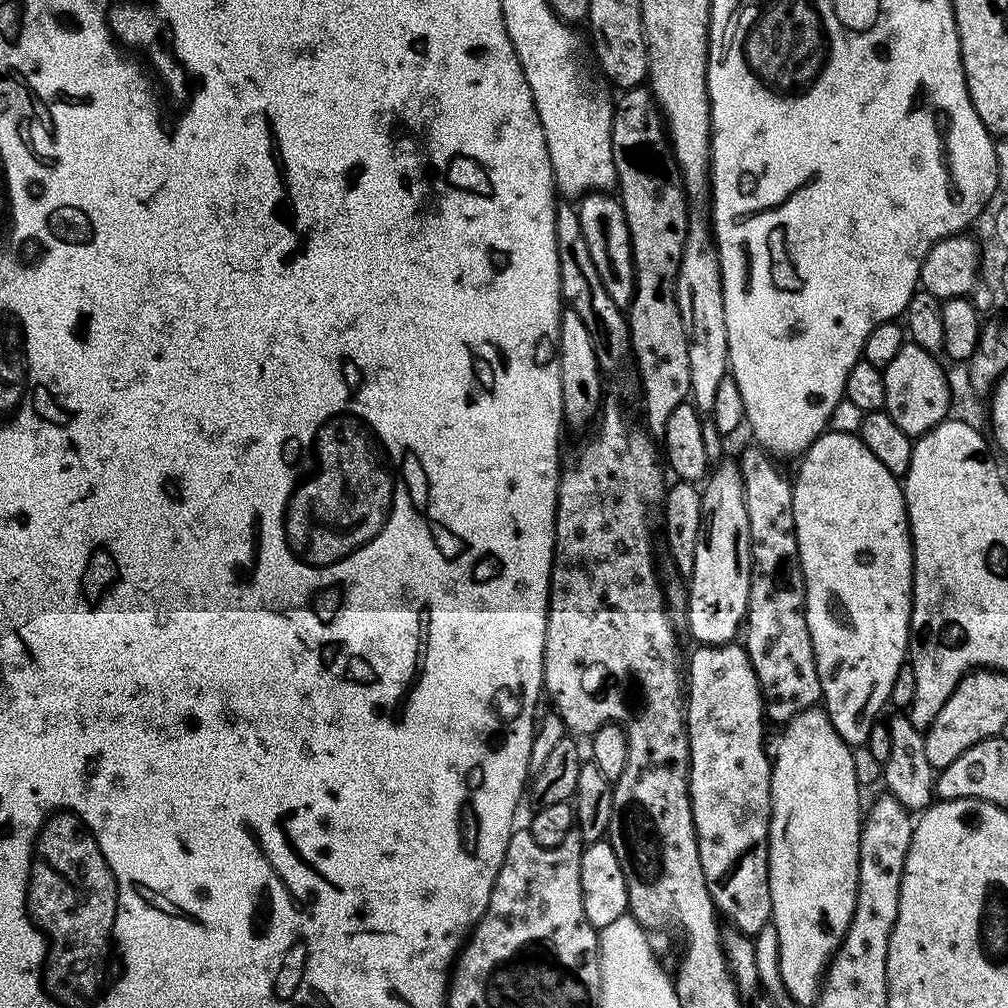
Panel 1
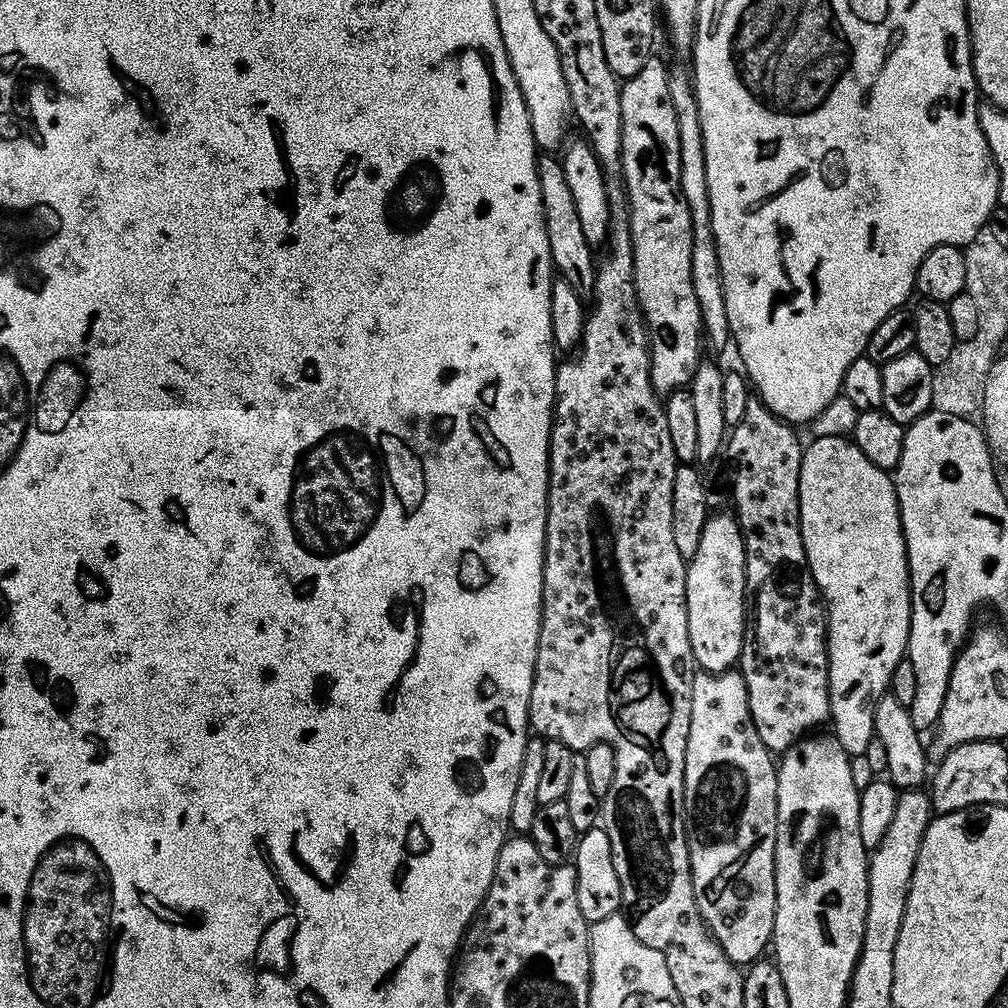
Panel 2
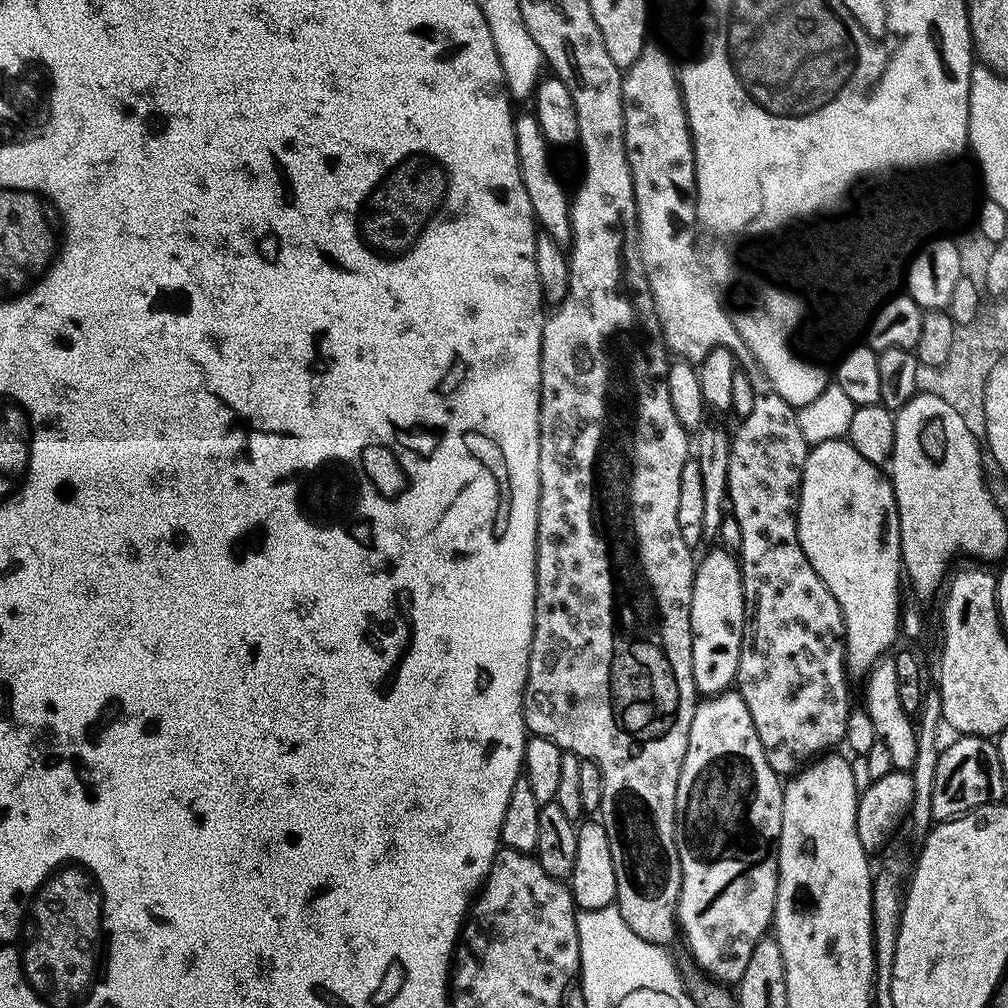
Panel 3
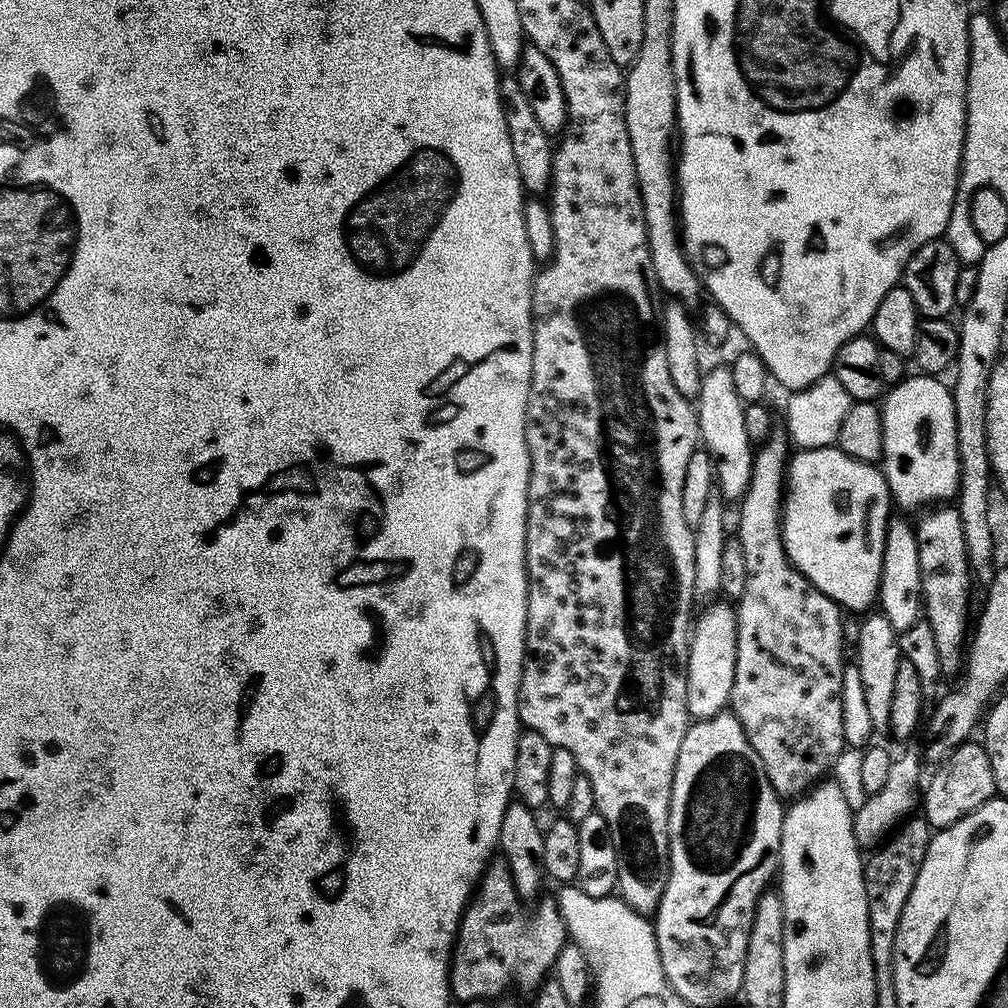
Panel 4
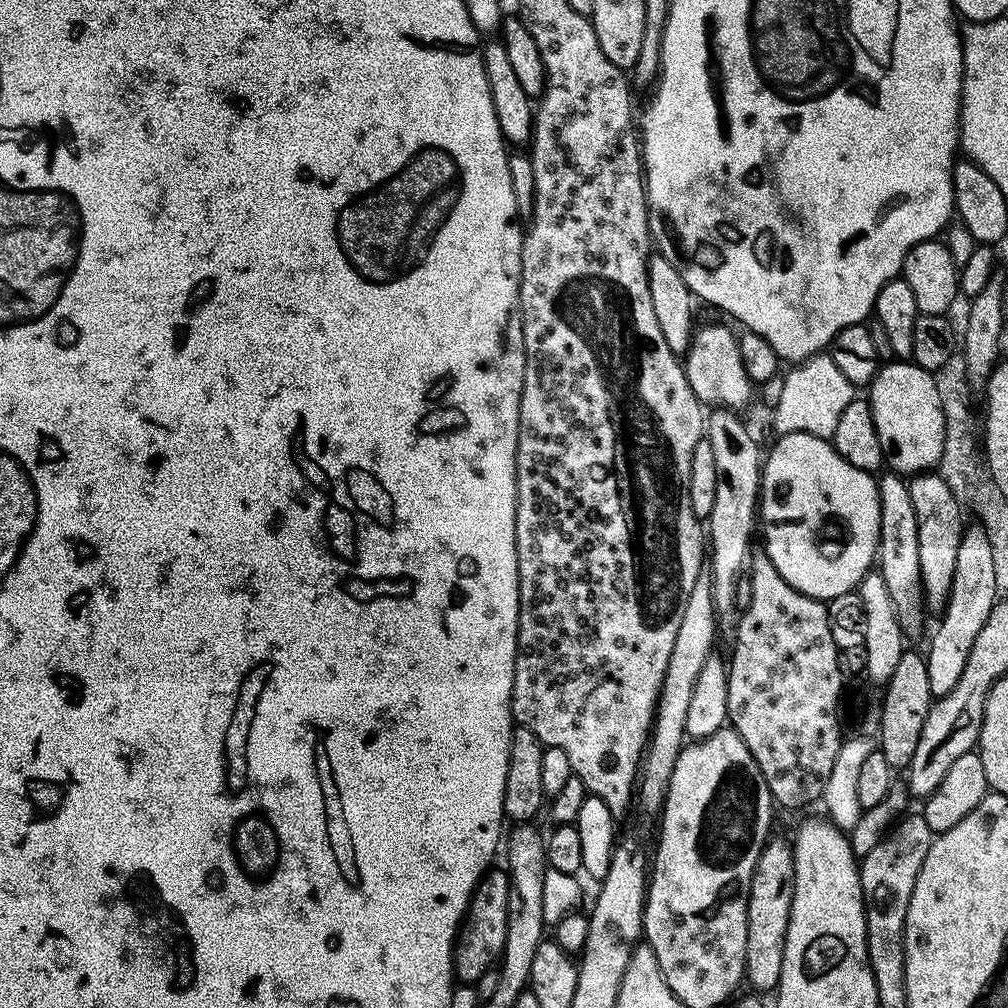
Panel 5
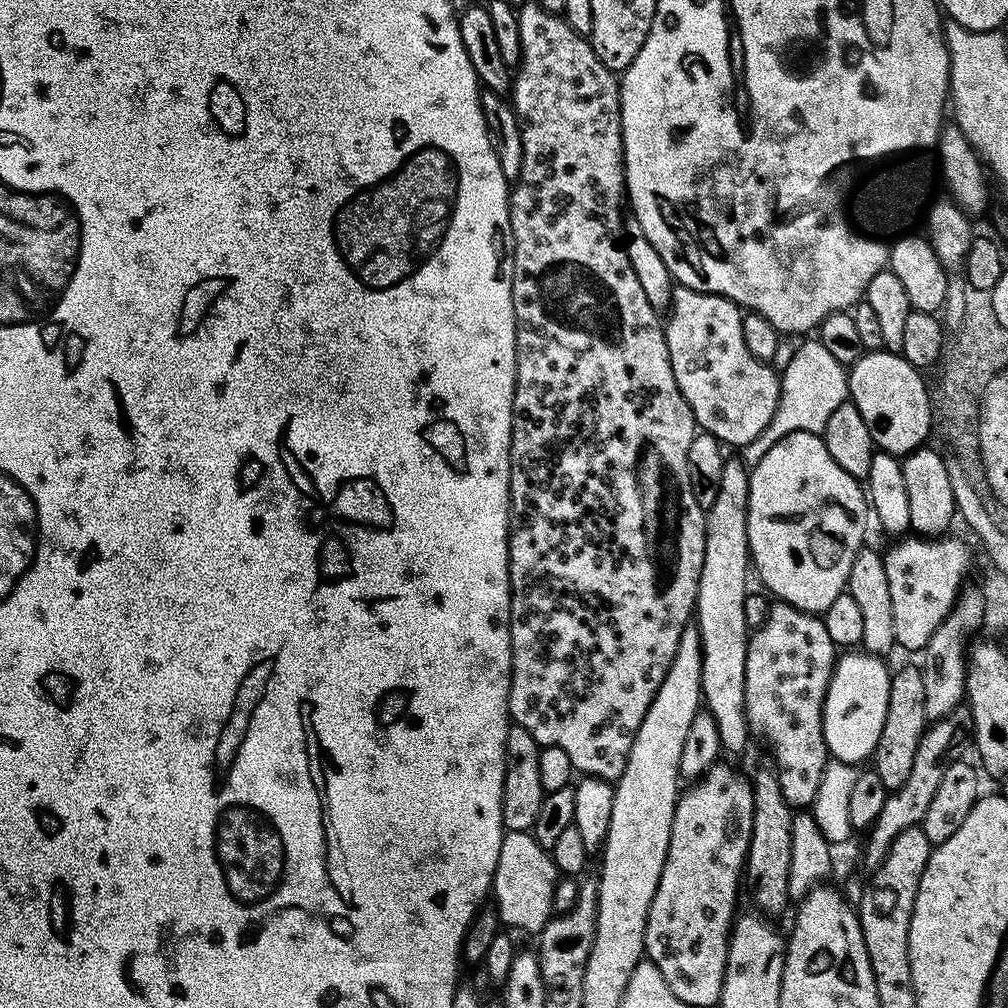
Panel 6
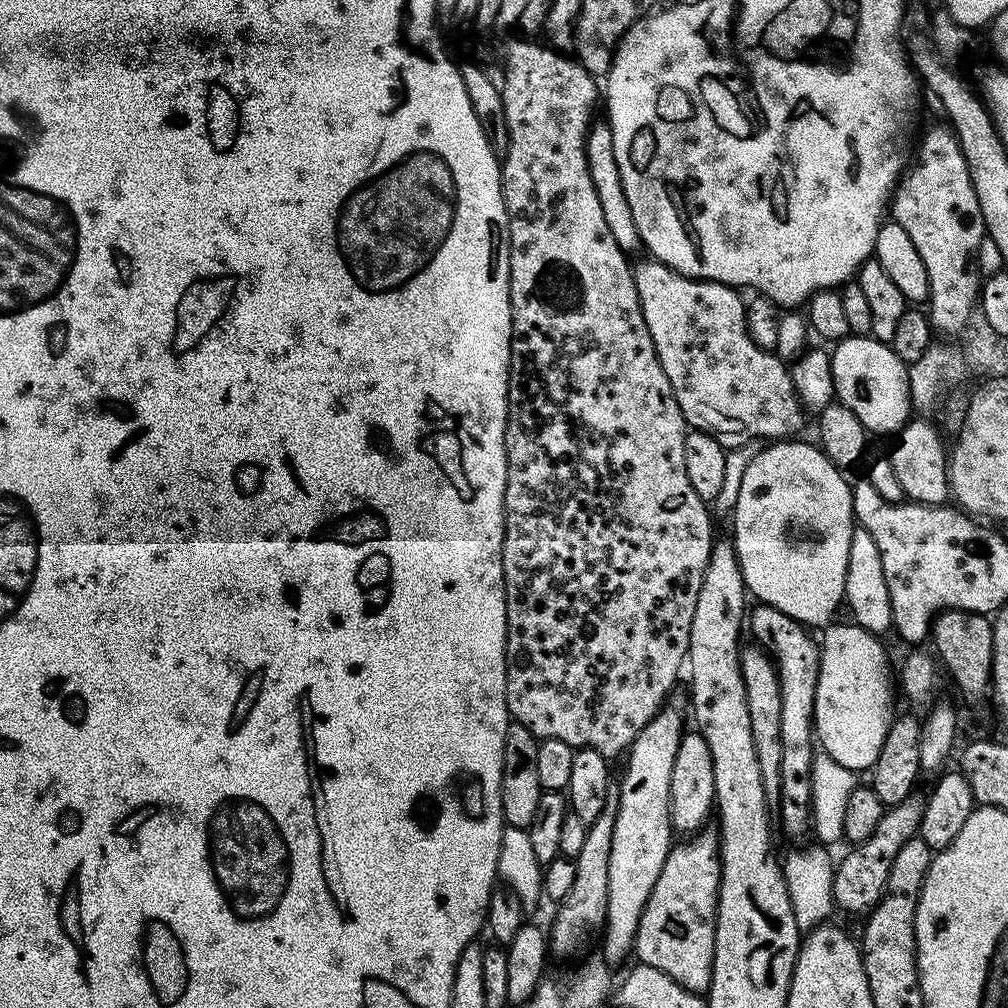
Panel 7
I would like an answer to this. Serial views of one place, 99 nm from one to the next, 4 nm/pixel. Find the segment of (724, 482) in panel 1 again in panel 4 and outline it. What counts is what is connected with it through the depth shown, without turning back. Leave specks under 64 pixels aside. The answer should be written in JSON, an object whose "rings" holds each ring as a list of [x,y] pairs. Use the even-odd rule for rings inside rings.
{"rings":[[[727,603],[712,604],[697,615],[688,641],[686,661],[686,706],[693,721],[714,718],[729,707],[736,661],[736,614]]]}

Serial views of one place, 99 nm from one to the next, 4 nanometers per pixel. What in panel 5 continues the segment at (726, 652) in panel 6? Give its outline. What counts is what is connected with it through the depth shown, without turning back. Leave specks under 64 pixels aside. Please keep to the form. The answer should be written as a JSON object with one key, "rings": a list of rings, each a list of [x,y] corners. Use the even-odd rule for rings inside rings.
{"rings":[[[716,408],[706,416],[706,438],[714,450],[718,469],[718,491],[714,493],[714,510],[710,510],[706,521],[706,536],[710,541],[714,595],[721,605],[727,606],[733,603],[734,581],[745,571],[750,560],[748,543],[752,540],[752,527],[758,524],[762,471],[762,448],[760,452],[751,430],[736,416],[739,415],[735,411],[726,408]]]}

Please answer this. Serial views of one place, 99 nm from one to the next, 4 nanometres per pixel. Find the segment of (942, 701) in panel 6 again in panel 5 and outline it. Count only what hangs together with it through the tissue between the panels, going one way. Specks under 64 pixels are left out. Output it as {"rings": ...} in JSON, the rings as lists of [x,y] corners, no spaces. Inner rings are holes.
{"rings":[[[979,522],[969,523],[958,542],[958,558],[954,561],[954,578],[950,586],[948,603],[942,609],[944,617],[932,636],[932,645],[926,651],[930,690],[933,697],[950,694],[966,670],[966,658],[970,658],[970,646],[978,638],[978,630],[986,626],[990,610],[996,605],[998,591],[995,584],[993,553],[987,532]]]}

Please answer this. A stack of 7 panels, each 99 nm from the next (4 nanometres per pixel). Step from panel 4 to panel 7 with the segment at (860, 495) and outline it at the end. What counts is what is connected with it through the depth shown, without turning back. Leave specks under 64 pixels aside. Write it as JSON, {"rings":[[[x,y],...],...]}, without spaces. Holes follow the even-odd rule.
{"rings":[[[785,438],[767,445],[765,452],[760,452],[744,468],[740,476],[740,489],[736,492],[736,509],[732,512],[731,539],[736,546],[736,557],[740,563],[740,572],[744,575],[744,587],[752,592],[761,604],[777,607],[783,614],[803,626],[813,624],[817,630],[833,623],[836,607],[841,607],[844,599],[844,583],[846,582],[846,562],[850,558],[850,538],[854,527],[852,514],[852,484],[844,481],[845,473],[830,462],[830,458],[815,443],[803,444],[800,438]]]}

